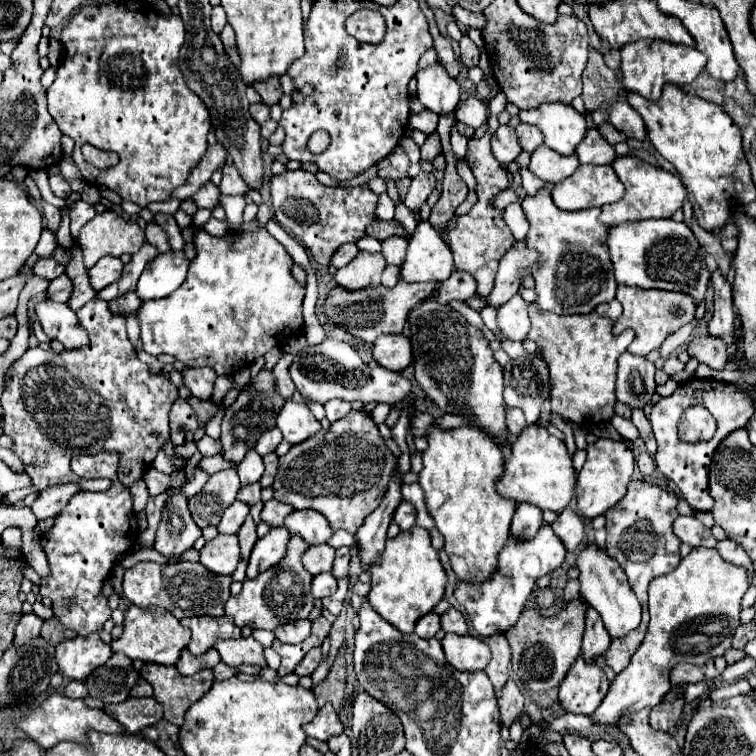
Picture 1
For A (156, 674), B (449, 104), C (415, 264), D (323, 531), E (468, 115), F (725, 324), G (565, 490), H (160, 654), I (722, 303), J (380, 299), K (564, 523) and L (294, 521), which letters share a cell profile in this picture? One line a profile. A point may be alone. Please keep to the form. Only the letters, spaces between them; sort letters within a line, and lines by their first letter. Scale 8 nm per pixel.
A
B
C
D L
E
F I
G
H
J
K

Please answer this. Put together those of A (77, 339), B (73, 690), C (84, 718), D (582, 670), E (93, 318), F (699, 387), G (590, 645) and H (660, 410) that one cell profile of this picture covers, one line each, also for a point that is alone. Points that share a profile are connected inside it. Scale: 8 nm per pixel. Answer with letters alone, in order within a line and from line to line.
A
B
C
D
E
F H
G

